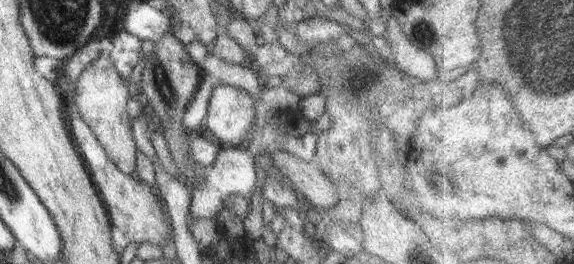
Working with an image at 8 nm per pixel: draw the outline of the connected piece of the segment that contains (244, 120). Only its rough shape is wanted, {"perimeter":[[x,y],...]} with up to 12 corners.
{"perimeter":[[216,83],[206,124],[238,147],[256,121],[250,92]]}

